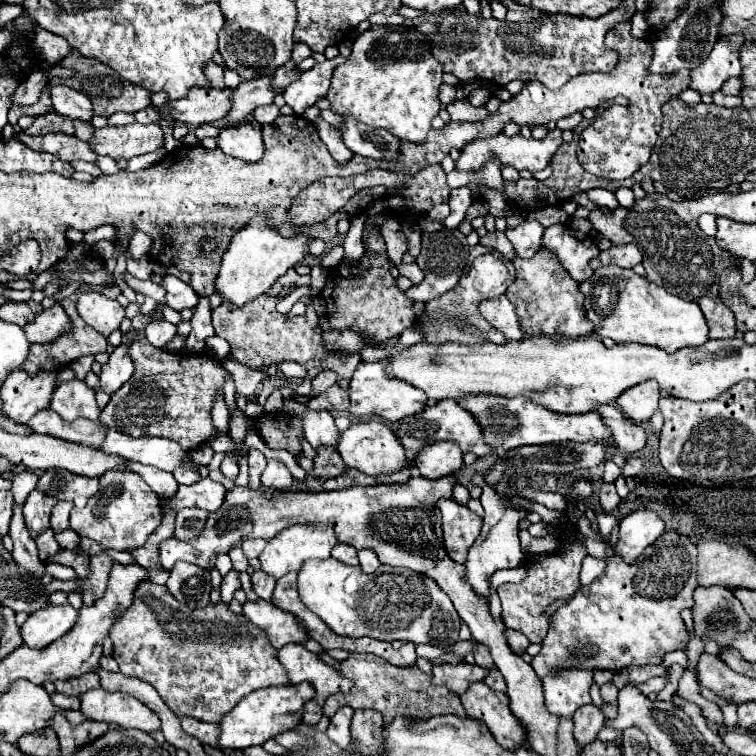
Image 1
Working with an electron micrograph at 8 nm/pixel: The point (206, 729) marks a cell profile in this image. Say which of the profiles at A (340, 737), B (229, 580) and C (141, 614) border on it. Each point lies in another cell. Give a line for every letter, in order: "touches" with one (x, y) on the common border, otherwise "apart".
A: apart
B: apart
C: touches (198, 719)

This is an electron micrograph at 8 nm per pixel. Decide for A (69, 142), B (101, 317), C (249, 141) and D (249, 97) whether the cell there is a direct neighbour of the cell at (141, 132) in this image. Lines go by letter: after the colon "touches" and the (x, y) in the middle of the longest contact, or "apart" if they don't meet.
A: touches (92, 149)
B: apart
C: apart
D: apart

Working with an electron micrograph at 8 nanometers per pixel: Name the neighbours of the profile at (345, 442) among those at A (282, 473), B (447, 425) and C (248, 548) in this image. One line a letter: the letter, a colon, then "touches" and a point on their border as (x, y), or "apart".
A: apart
B: touches (400, 442)
C: apart

